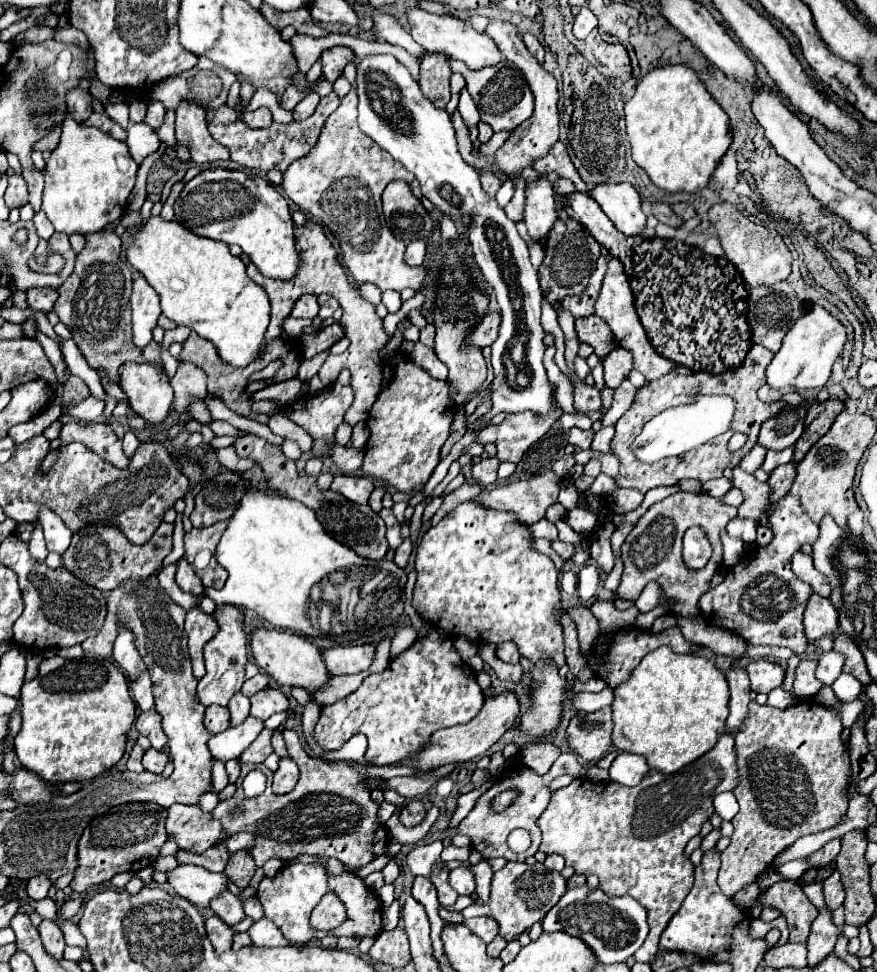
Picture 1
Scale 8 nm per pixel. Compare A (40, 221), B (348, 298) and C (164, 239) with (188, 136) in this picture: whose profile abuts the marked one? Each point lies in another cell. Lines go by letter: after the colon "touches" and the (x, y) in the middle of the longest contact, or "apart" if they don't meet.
A: apart
B: apart
C: apart

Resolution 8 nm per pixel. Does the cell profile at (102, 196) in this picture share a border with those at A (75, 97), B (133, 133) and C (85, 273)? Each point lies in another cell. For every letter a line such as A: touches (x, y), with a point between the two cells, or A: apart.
A: touches (73, 117)
B: touches (130, 153)
C: touches (94, 233)

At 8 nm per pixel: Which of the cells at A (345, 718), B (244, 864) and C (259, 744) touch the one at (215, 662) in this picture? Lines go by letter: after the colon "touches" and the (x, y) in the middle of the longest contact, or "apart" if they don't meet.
A: apart
B: apart
C: apart

